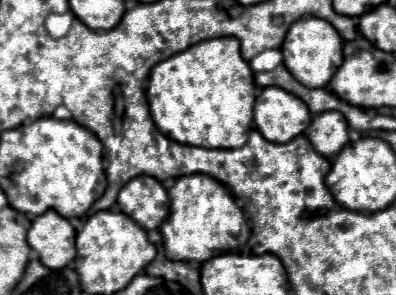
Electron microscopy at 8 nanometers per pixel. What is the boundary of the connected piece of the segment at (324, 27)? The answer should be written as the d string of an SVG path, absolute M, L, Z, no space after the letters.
M305 17L295 21L295 25L291 25L281 45L281 53L283 63L297 81L303 81L303 85L307 87L325 87L331 81L335 69L339 69L339 65L343 63L341 47L343 39L327 21L317 17Z

